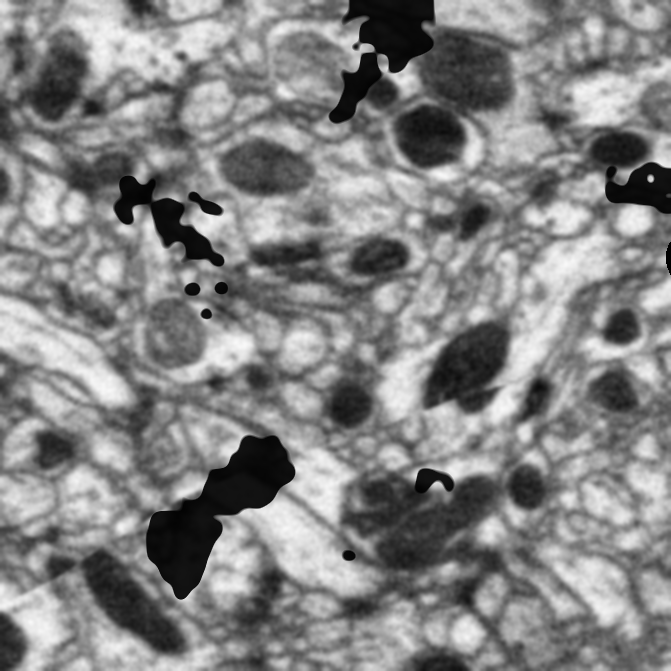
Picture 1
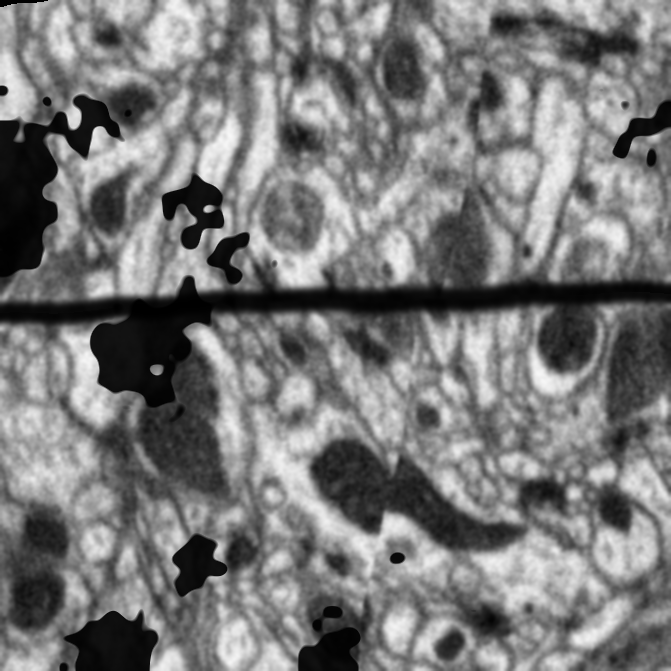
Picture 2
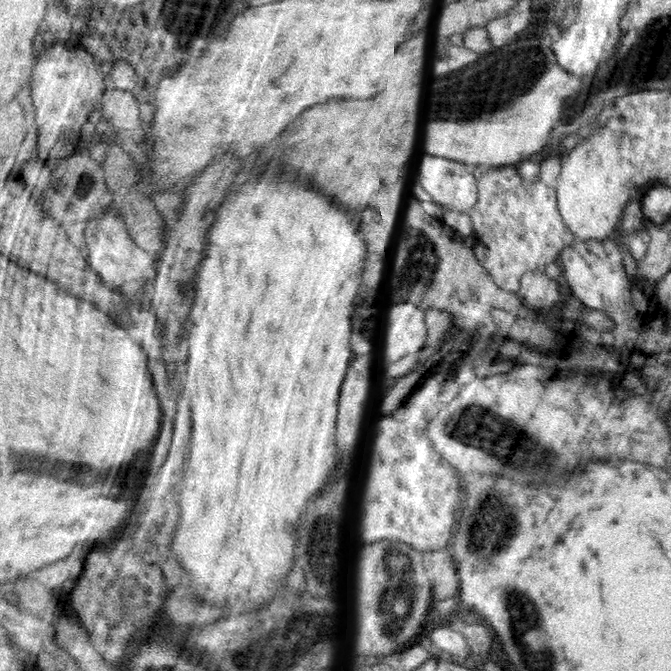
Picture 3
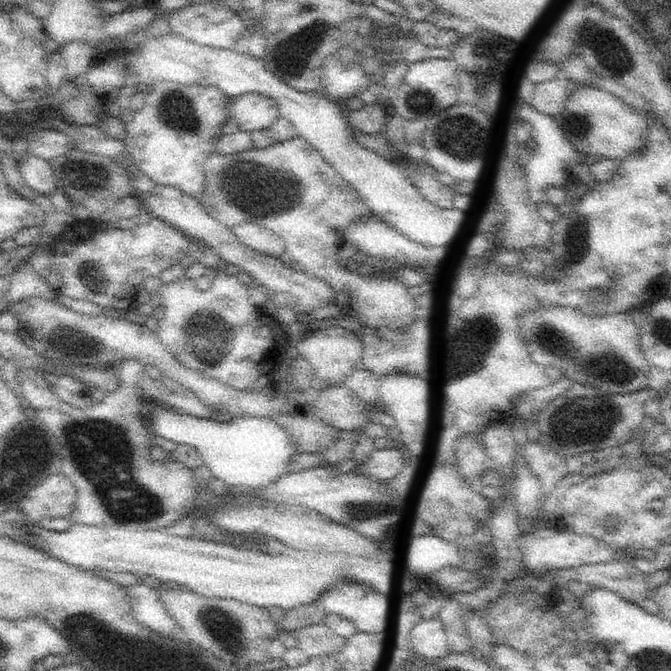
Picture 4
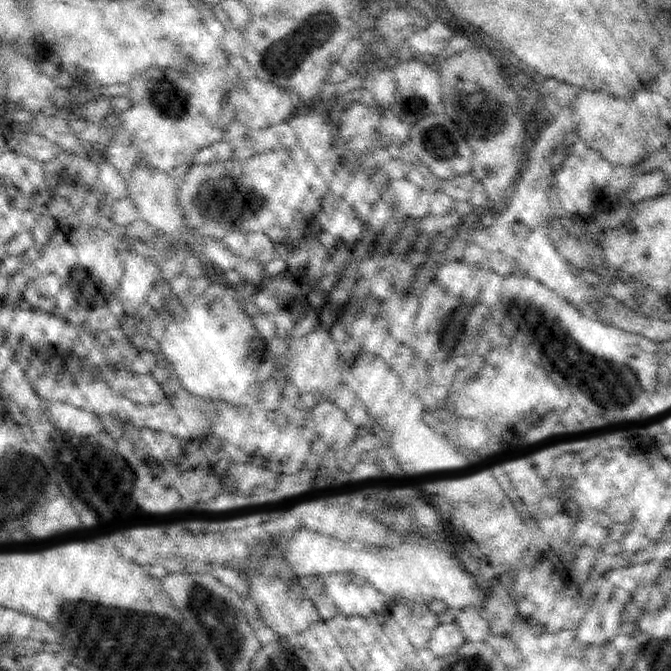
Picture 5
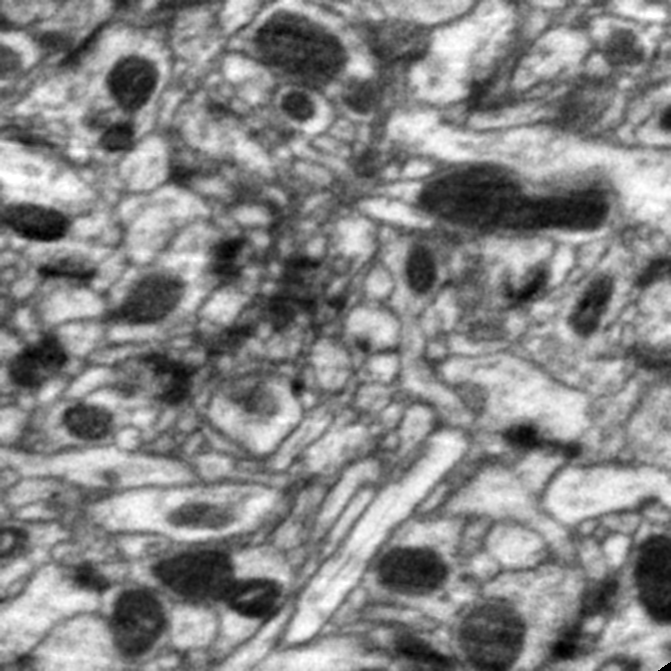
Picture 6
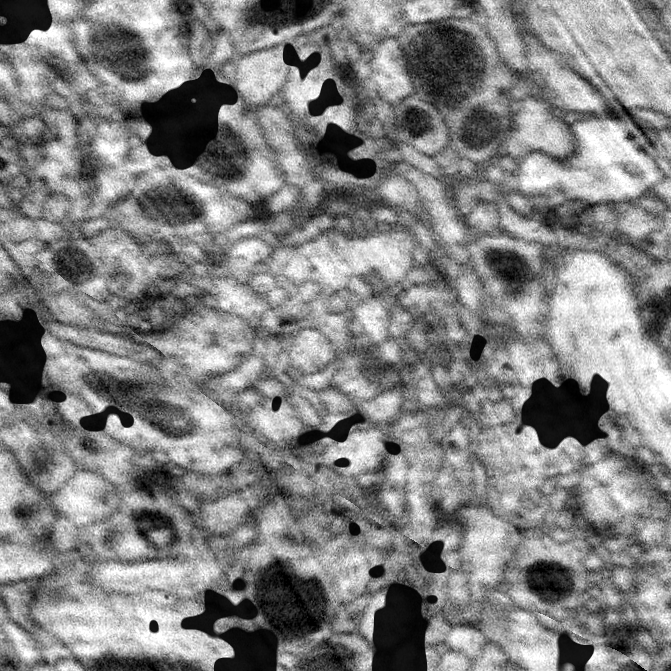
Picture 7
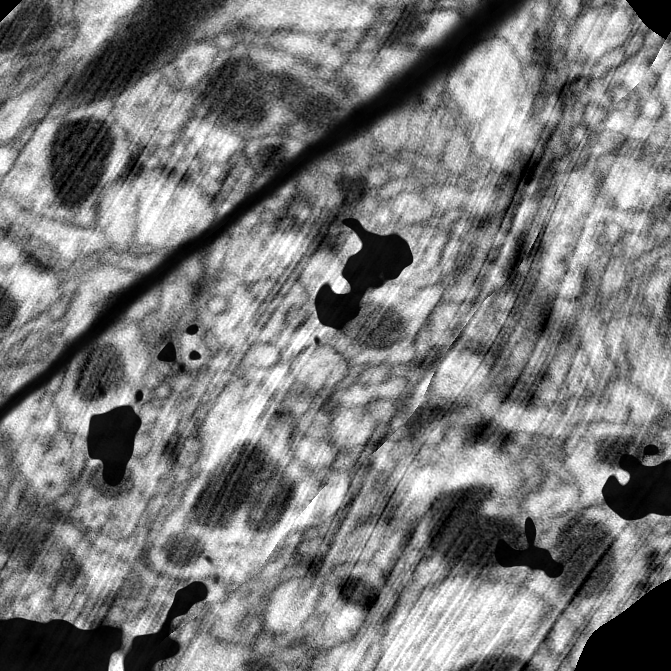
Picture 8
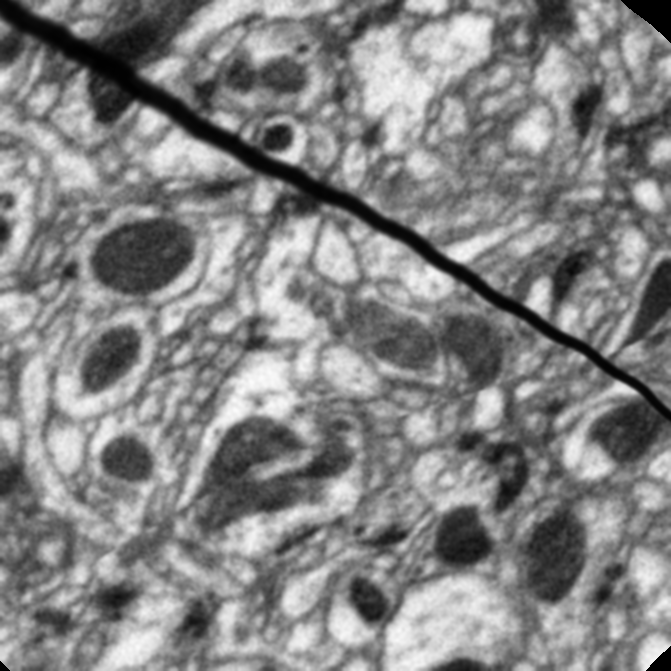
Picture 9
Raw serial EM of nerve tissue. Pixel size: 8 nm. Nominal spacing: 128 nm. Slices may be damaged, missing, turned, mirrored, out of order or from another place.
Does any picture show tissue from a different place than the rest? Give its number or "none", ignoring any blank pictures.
3

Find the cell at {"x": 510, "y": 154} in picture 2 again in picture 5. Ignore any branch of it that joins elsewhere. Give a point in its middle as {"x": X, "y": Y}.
{"x": 260, "y": 104}

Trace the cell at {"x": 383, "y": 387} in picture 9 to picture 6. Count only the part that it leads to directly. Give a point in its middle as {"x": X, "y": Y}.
{"x": 331, "y": 361}

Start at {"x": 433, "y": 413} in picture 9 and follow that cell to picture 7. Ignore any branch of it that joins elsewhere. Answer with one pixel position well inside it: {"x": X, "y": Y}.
{"x": 276, "y": 419}

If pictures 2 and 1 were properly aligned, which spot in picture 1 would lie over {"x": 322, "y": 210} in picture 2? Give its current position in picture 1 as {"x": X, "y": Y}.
{"x": 179, "y": 302}

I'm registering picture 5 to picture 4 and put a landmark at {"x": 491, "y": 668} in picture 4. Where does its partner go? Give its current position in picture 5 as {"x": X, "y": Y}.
{"x": 504, "y": 663}

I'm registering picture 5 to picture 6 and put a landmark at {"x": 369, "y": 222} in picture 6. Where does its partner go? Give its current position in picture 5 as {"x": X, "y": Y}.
{"x": 427, "y": 274}

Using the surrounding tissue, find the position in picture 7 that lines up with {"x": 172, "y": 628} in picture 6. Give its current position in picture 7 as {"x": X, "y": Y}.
{"x": 53, "y": 489}

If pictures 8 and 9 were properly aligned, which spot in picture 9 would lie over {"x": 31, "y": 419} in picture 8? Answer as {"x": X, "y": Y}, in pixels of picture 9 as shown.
{"x": 45, "y": 390}

